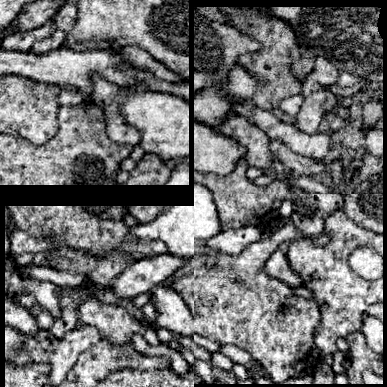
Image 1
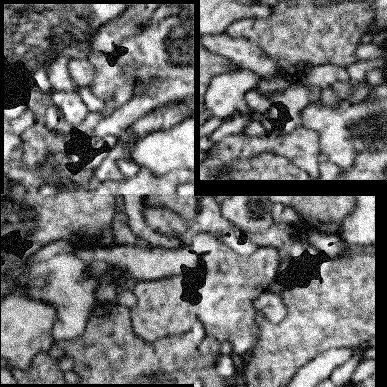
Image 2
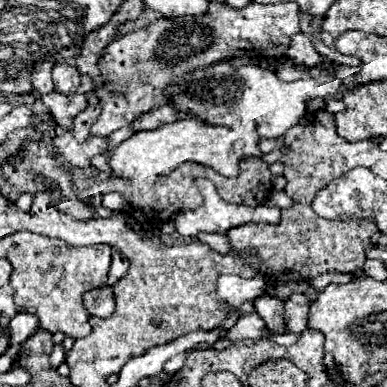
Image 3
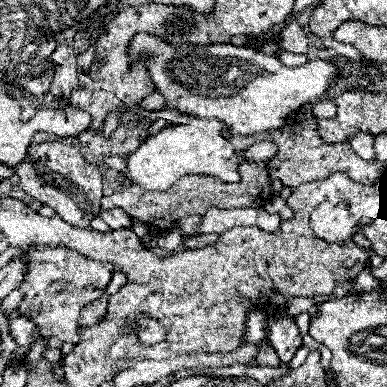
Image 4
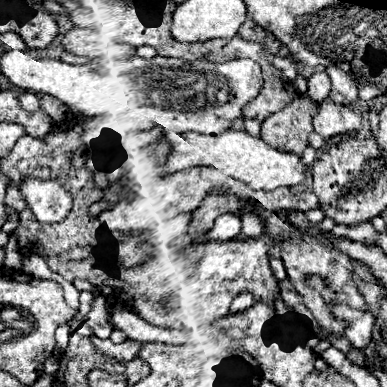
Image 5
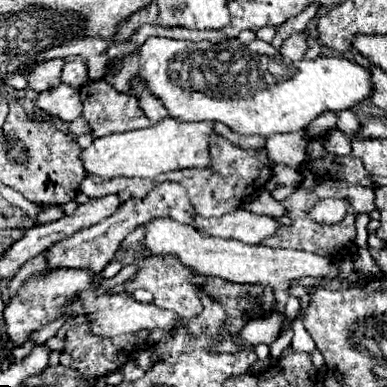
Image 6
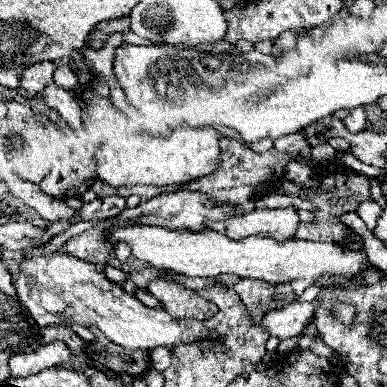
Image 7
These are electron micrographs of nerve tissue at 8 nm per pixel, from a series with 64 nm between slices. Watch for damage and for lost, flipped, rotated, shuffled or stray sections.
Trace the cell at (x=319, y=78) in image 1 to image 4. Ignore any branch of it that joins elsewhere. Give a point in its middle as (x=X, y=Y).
(x=65, y=80)

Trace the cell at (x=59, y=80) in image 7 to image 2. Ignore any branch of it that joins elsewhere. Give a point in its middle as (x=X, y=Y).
(x=81, y=70)

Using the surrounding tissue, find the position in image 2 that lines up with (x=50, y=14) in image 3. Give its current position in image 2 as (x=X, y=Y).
(x=64, y=11)

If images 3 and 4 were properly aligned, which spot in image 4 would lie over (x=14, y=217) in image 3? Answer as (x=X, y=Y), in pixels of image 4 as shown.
(x=45, y=220)

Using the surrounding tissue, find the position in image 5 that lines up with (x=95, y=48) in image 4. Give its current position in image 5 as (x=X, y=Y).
(x=289, y=76)

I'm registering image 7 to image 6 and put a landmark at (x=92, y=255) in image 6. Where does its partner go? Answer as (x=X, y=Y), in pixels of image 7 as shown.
(x=92, y=253)

